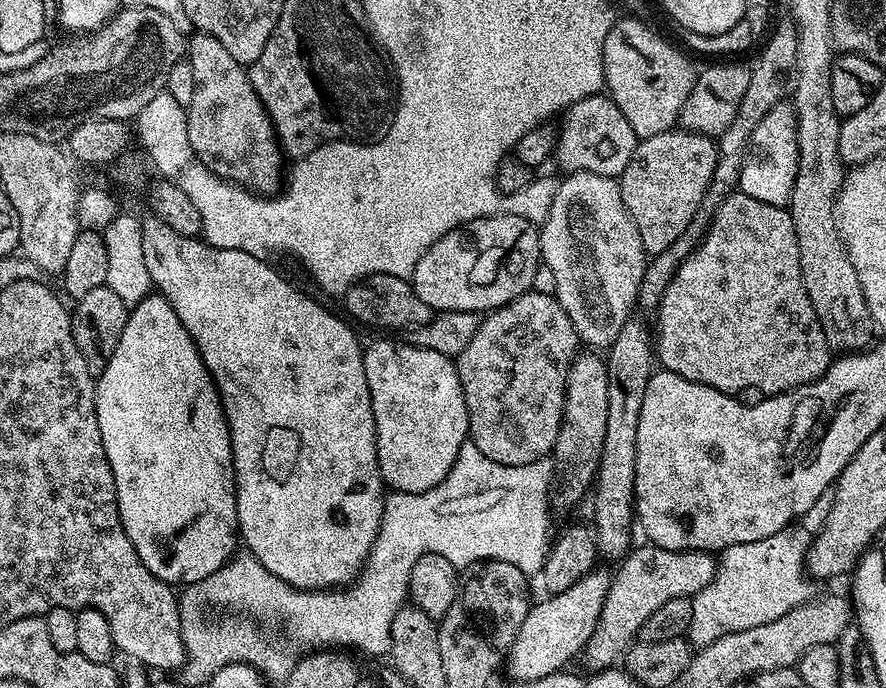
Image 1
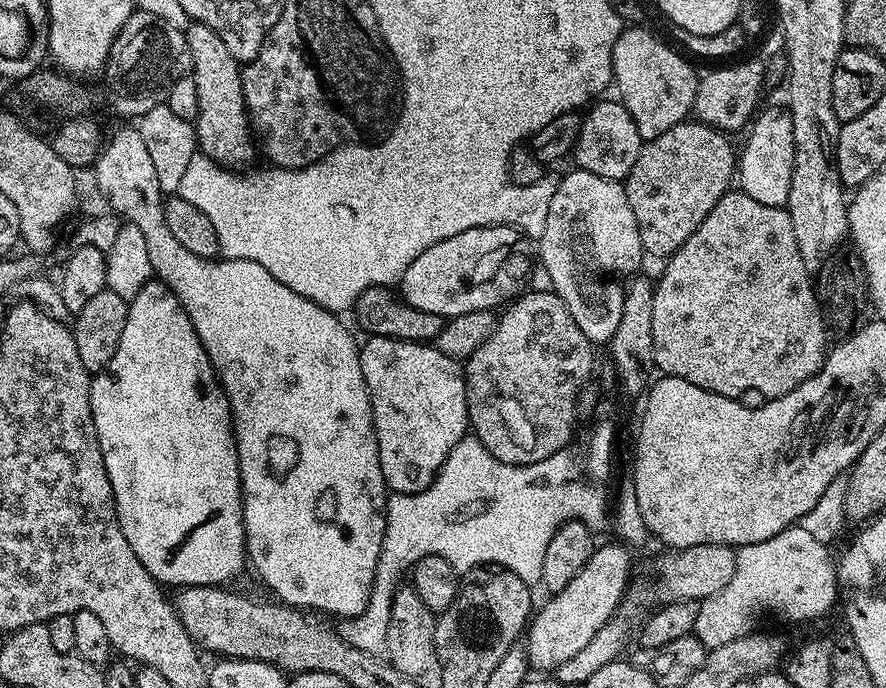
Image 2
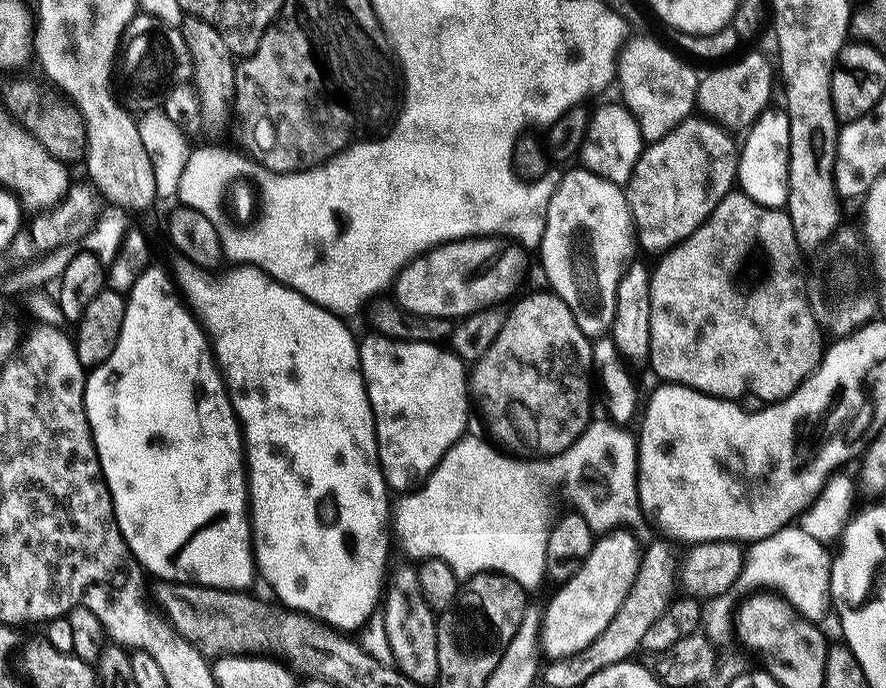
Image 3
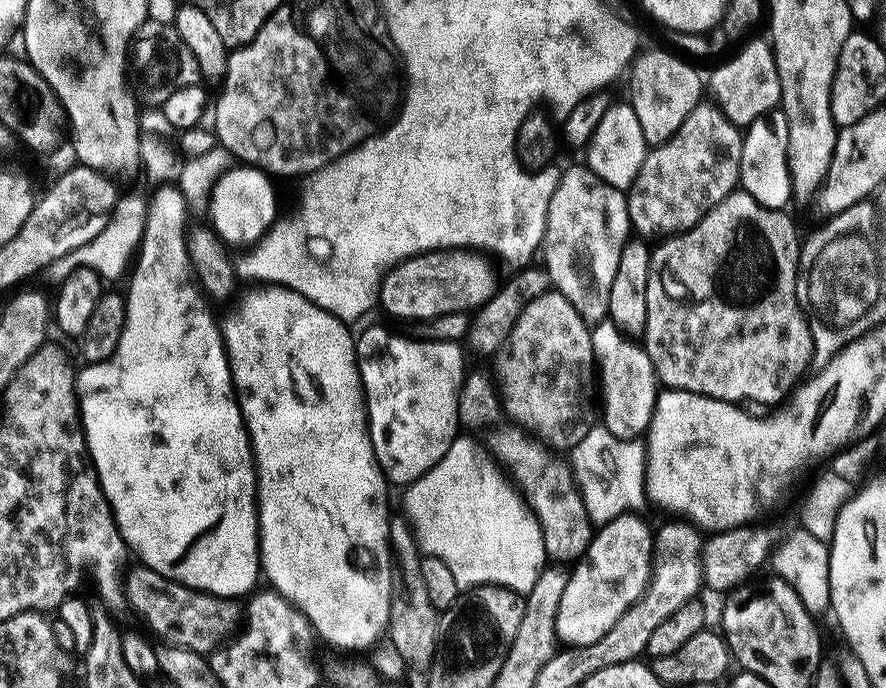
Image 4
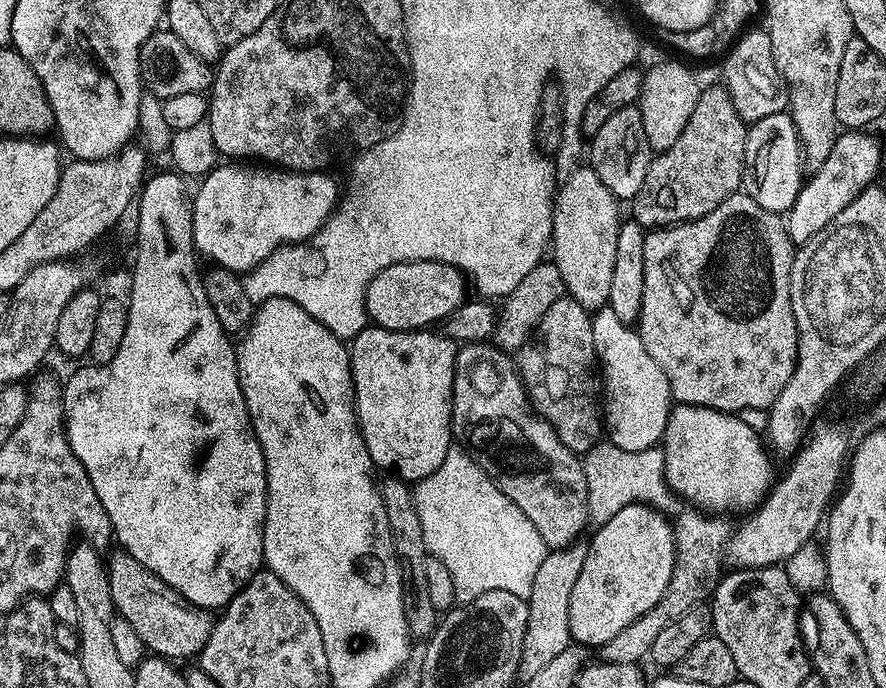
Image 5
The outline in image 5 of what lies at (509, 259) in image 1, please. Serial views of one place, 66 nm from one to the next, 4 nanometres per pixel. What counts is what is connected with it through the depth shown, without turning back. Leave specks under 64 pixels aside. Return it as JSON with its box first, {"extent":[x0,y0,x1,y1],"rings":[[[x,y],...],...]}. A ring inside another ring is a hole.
{"extent":[362,260,465,332],"rings":[[[407,260],[401,264],[386,266],[368,284],[364,292],[362,308],[368,311],[368,316],[377,328],[389,328],[392,332],[407,332],[409,330],[424,330],[432,323],[443,321],[445,316],[452,315],[461,304],[465,303],[464,284],[461,273],[457,269],[441,264],[439,260]]]}

